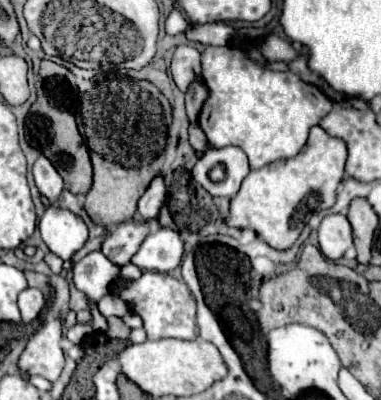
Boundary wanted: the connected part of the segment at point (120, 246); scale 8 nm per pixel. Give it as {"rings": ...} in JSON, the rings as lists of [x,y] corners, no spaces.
{"rings":[[[129,220],[123,224],[117,224],[111,228],[111,236],[103,240],[101,252],[109,258],[115,260],[115,264],[125,266],[131,256],[139,250],[141,242],[149,234],[149,224],[141,220]]]}

